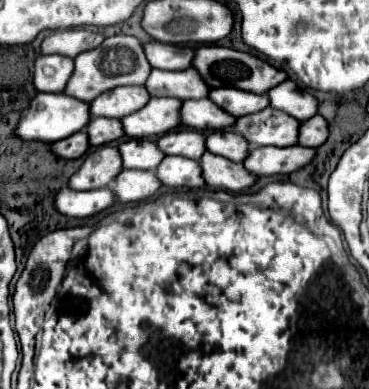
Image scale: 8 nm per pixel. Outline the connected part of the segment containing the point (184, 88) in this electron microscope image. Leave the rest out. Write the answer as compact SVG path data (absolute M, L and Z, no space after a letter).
M192 68L180 72L152 70L144 82L144 88L150 96L172 96L178 100L204 98L210 90L204 82L200 82L200 76Z

